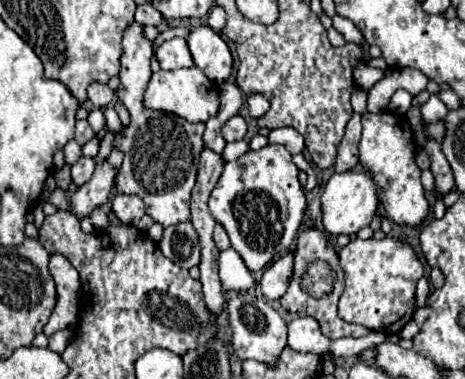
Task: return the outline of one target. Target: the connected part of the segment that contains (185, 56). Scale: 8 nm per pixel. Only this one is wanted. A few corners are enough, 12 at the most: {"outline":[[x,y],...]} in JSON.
{"outline":[[182,37],[158,47],[162,69],[194,65],[188,43]]}

